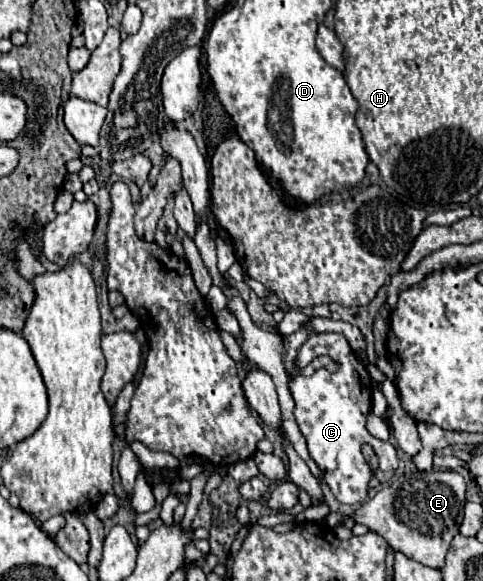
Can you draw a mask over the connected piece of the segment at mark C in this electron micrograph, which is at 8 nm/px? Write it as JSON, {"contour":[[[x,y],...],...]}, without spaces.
{"contour":[[[312,333],[306,343],[300,347],[298,351],[298,367],[306,367],[308,363],[312,363],[316,357],[320,355],[328,355],[336,365],[338,365],[338,371],[330,373],[328,369],[320,369],[316,371],[314,375],[310,377],[294,377],[290,381],[290,391],[292,391],[292,397],[294,397],[294,403],[296,403],[296,409],[294,409],[294,415],[296,415],[296,421],[298,421],[298,427],[302,431],[302,435],[306,437],[306,443],[308,443],[308,451],[312,455],[312,459],[318,463],[318,467],[322,469],[324,473],[324,481],[328,483],[328,487],[332,487],[332,493],[336,495],[336,499],[340,503],[348,503],[348,505],[354,505],[354,503],[364,503],[368,499],[368,481],[372,477],[372,469],[368,467],[364,455],[362,455],[362,445],[372,445],[378,459],[380,459],[380,471],[384,473],[384,477],[392,471],[384,469],[384,463],[396,463],[398,467],[398,457],[396,457],[396,449],[390,445],[390,443],[384,443],[376,437],[372,437],[366,429],[366,417],[372,409],[372,379],[364,367],[364,363],[356,357],[356,353],[350,349],[348,341],[344,335],[340,333]]]}

